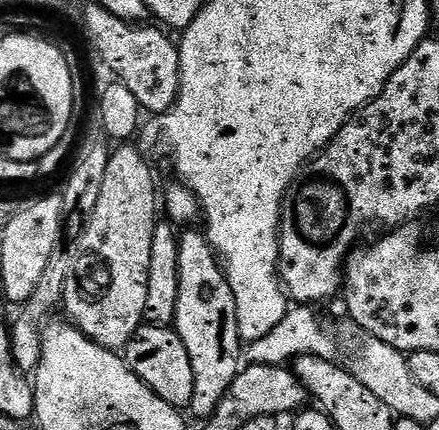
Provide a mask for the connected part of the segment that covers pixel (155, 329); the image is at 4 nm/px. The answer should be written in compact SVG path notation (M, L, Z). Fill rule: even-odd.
M145 324L129 339L123 359L156 396L163 398L163 402L178 410L188 409L195 390L195 374L191 374L191 358L187 358L187 349L176 330L160 324Z

